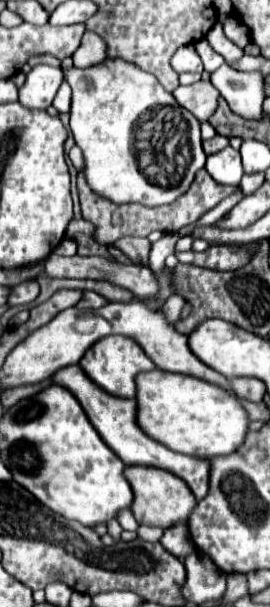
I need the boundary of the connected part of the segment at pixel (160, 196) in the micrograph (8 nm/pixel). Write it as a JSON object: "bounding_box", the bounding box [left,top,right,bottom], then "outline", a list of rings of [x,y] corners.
{"bounding_box":[63,58,207,208],"outline":[[[121,58],[103,60],[89,68],[71,66],[65,68],[63,74],[73,90],[69,129],[75,144],[83,152],[85,180],[97,196],[115,204],[137,202],[151,208],[171,204],[189,190],[197,170],[205,166],[207,158],[201,146],[199,120],[177,102],[173,104],[173,94],[163,90],[153,74],[143,72],[135,64],[123,62]]]}

